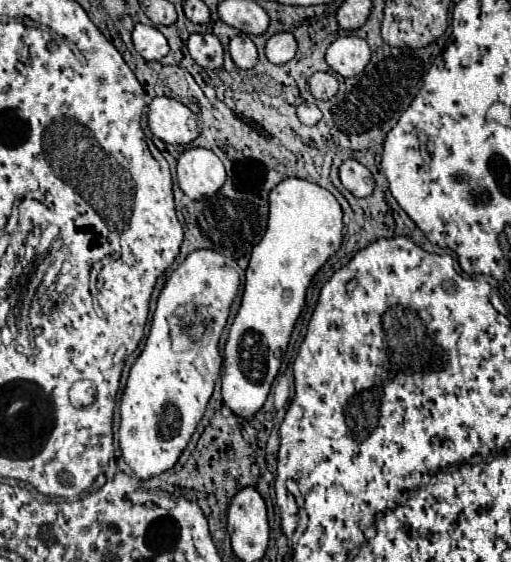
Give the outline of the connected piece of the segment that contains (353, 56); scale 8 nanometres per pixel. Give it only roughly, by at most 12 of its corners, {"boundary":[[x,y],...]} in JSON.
{"boundary":[[356,35],[338,37],[326,63],[354,77],[370,61],[370,47]]}

